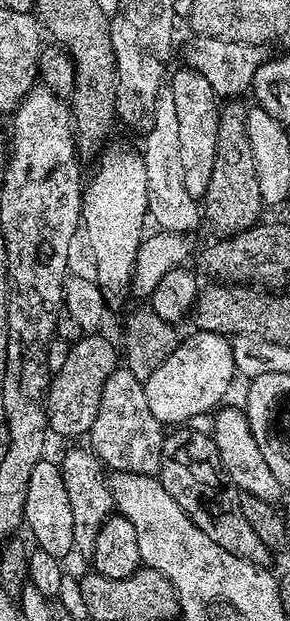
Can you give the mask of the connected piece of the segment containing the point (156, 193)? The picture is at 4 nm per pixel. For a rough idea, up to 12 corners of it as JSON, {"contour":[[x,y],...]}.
{"contour":[[161,91],[143,137],[148,216],[165,232],[202,224],[182,182],[174,94]]}

